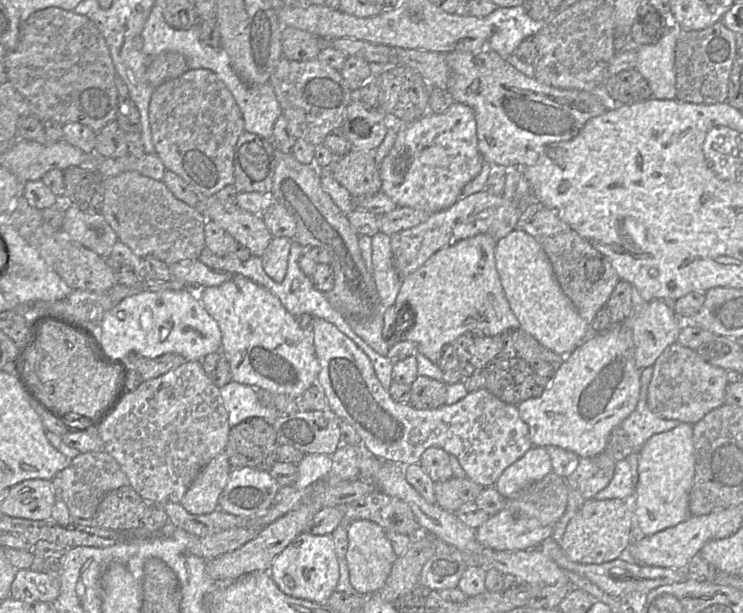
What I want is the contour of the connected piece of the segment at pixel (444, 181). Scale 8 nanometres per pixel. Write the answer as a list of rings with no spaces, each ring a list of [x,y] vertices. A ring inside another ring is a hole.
[[[454,102],[443,114],[427,113],[410,124],[402,125],[392,149],[379,166],[381,191],[398,207],[436,213],[457,202],[464,187],[481,172],[483,163],[478,148],[475,113],[468,105]]]

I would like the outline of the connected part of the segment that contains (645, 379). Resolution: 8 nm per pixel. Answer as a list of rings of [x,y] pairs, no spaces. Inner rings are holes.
[[[653,365],[641,371],[639,400],[634,411],[620,425],[628,434],[634,454],[639,454],[651,436],[672,430],[681,423],[679,420],[660,418],[649,409],[647,393],[652,375]]]

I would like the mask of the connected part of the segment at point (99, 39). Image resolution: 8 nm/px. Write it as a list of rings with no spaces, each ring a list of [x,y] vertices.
[[[57,7],[32,13],[21,24],[17,46],[6,52],[4,68],[8,81],[28,103],[31,115],[40,121],[53,120],[62,125],[80,123],[96,133],[115,121],[117,74],[103,36],[96,25],[84,15]]]

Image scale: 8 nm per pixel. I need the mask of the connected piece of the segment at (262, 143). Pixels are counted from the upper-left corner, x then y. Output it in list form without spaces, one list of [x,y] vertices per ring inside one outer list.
[[[244,130],[235,146],[233,186],[237,192],[258,192],[270,196],[274,172],[275,147],[272,139],[266,140]]]

